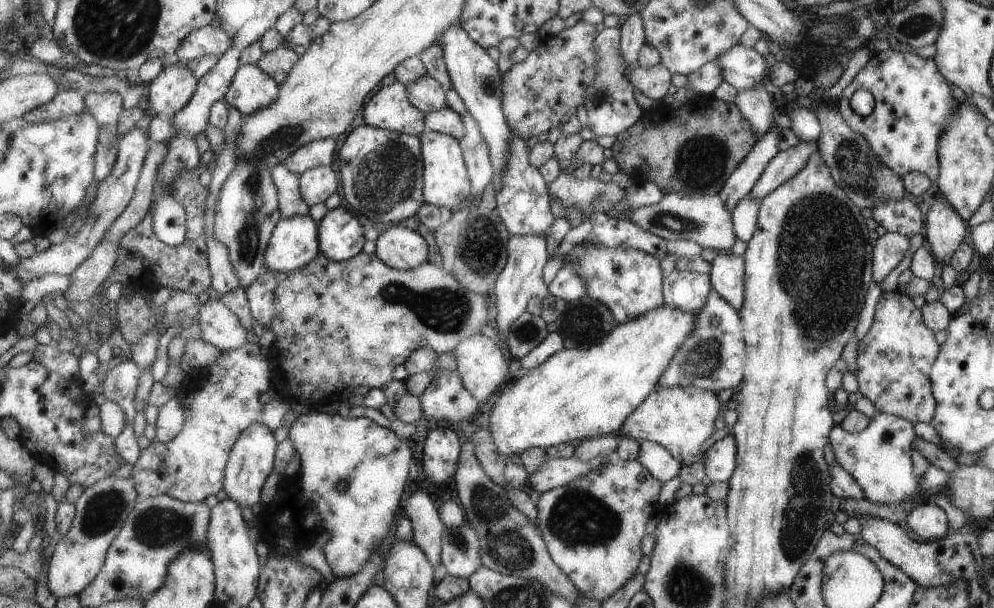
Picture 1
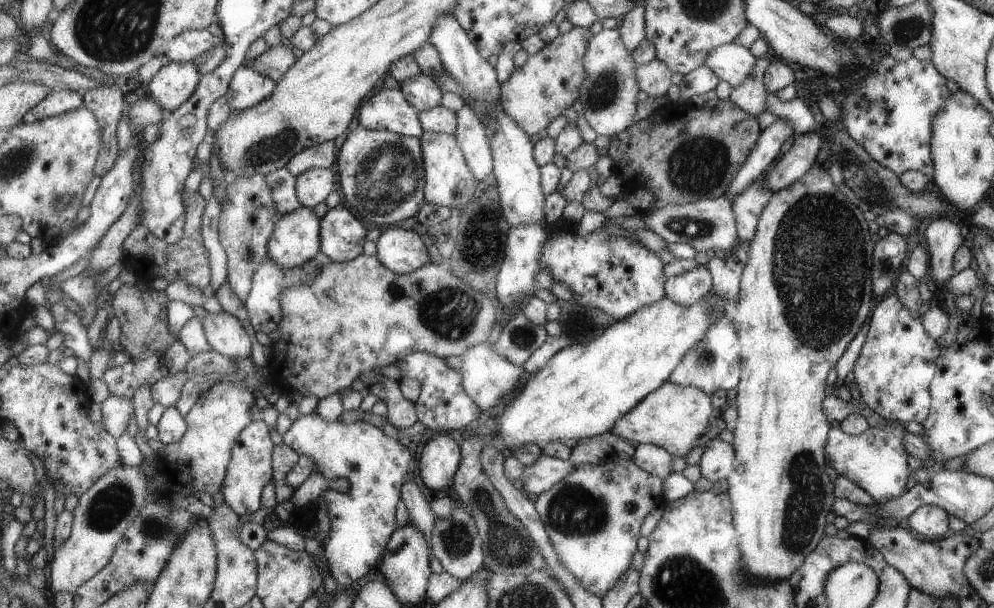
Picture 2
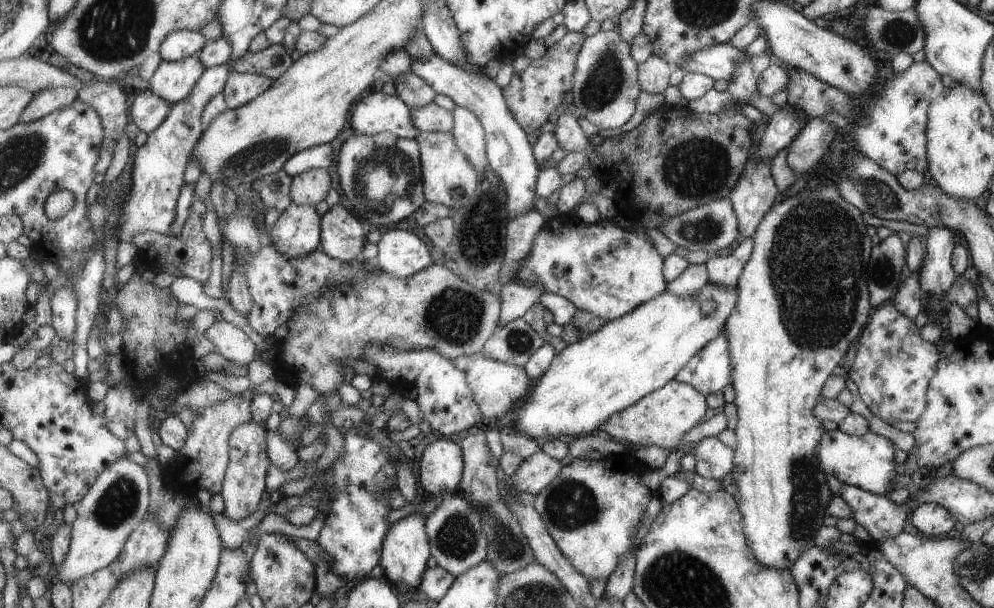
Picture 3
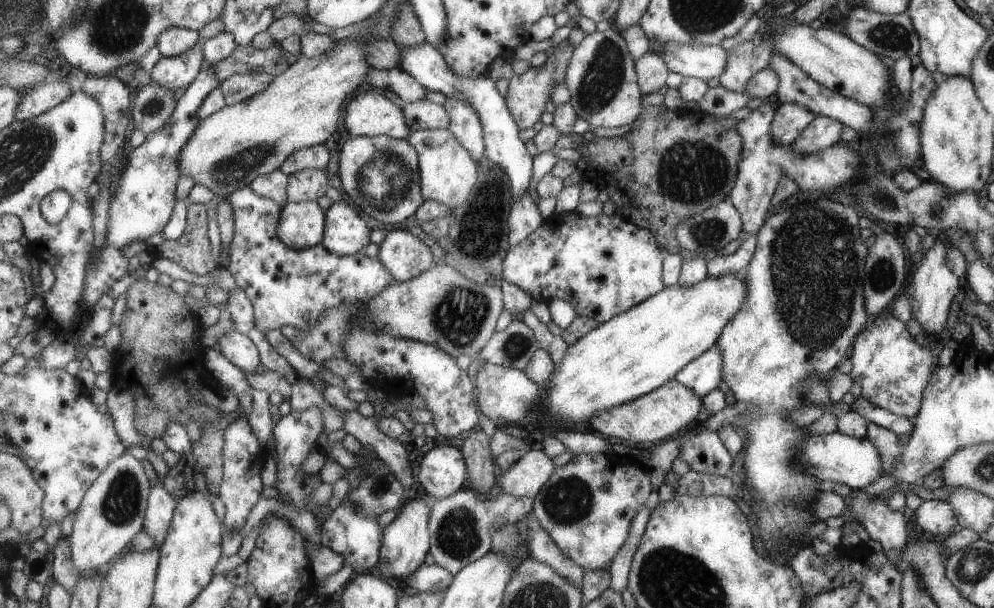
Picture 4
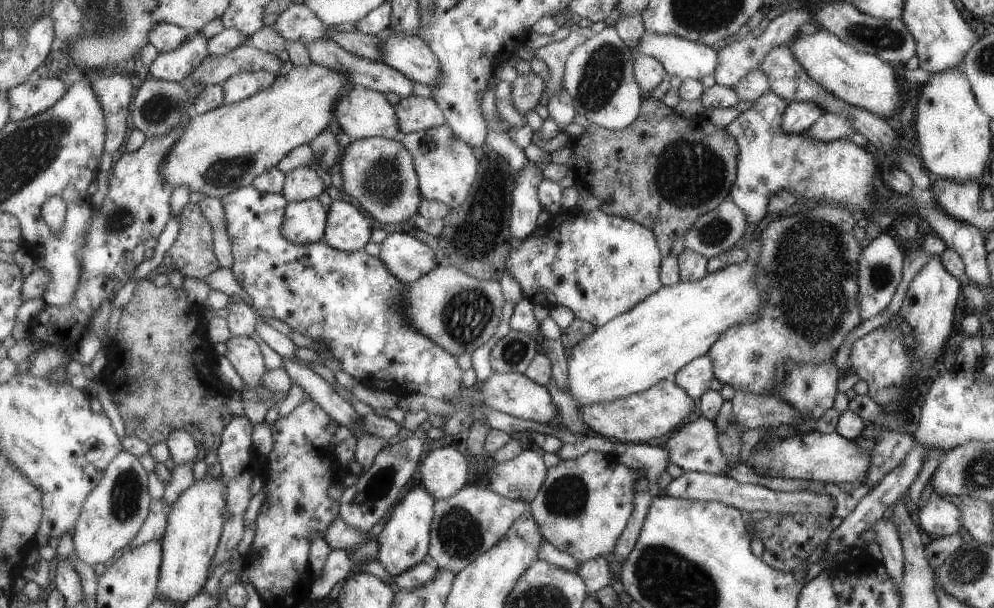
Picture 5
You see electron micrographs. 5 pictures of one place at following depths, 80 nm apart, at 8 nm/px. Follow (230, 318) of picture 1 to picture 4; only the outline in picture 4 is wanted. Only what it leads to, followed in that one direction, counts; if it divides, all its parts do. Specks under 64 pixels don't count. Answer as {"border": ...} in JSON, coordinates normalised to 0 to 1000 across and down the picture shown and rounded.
{"border":[[[235,539],[232,546],[223,551],[220,566],[222,579],[247,613],[257,617],[259,605],[265,602],[261,571],[249,549],[241,548]]]}

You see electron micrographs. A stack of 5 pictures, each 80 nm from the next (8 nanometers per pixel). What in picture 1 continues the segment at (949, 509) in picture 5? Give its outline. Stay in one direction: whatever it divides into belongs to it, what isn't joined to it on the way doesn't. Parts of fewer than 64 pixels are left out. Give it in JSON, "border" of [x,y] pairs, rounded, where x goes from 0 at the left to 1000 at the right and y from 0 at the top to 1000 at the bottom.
{"border":[[[940,826],[921,831],[909,854],[912,865],[931,890],[944,887],[954,877],[951,842]]]}

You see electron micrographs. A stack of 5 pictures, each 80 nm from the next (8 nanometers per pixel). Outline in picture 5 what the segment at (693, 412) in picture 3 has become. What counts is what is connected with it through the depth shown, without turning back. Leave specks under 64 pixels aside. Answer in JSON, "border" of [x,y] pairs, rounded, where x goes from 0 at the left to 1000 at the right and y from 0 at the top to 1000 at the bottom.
{"border":[[[675,618],[647,646],[639,646],[612,663],[587,666],[582,674],[597,714],[628,729],[653,729],[658,719],[665,725],[685,704],[689,688],[697,674],[697,658],[691,641],[685,638],[678,618]]]}

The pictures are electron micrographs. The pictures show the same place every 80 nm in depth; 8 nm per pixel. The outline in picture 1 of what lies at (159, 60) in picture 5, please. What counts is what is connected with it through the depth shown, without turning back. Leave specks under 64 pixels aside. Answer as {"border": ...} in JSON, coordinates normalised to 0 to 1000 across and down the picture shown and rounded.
{"border":[[[188,104],[164,112],[148,140],[153,188],[174,194],[194,161],[199,135]]]}

